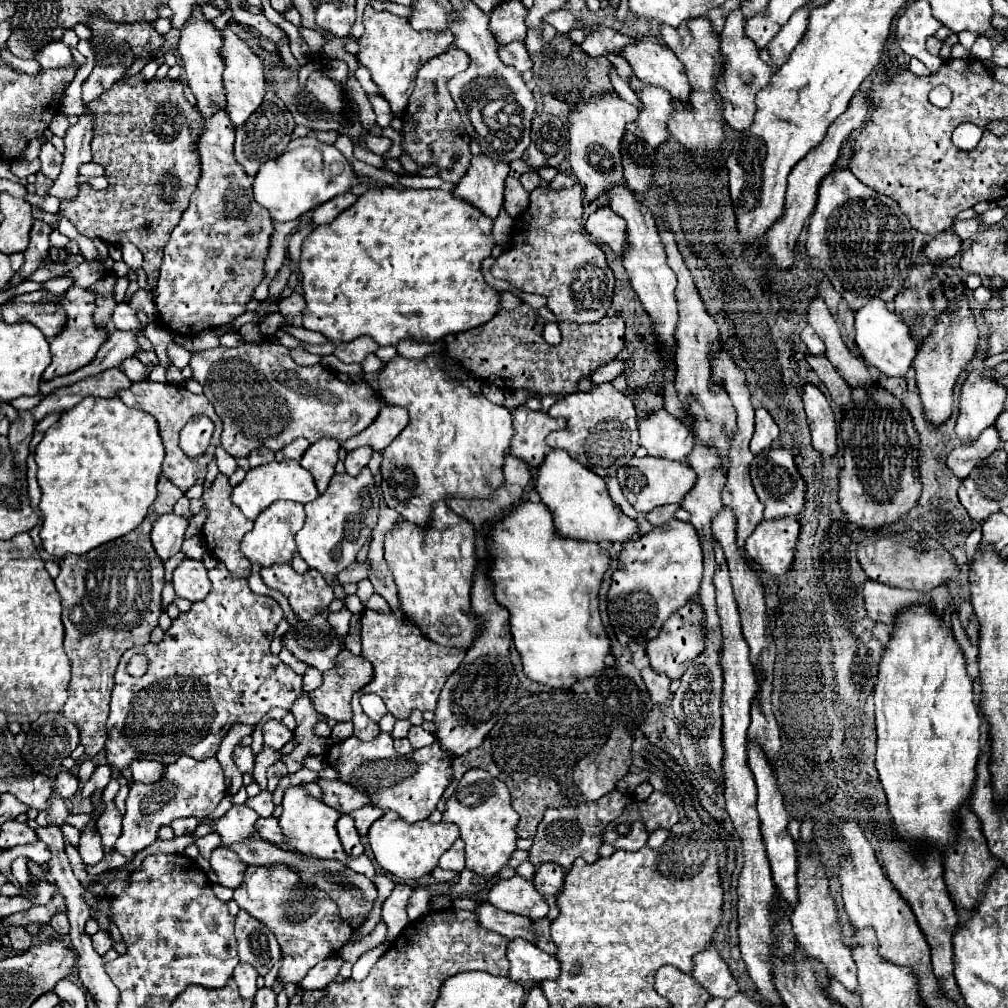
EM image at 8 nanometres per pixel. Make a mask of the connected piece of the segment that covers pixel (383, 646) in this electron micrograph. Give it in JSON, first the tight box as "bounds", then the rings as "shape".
{"bounds":[352,609,464,741],"shape":[[[366,609],[362,613],[362,657],[372,661],[374,679],[352,697],[352,723],[354,737],[362,741],[372,741],[378,735],[378,723],[370,721],[368,715],[362,711],[360,697],[364,693],[376,693],[386,703],[388,713],[392,713],[396,719],[408,719],[414,709],[420,709],[422,713],[434,711],[442,685],[464,659],[464,649],[444,647],[430,641],[422,635],[422,631],[414,625],[412,619],[396,619],[394,611],[376,613]]]}

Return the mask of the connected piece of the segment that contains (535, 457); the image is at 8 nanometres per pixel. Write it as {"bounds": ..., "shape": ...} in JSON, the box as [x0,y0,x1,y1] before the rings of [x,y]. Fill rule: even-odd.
{"bounds":[510,407,566,467],"shape":[[[518,407],[512,411],[514,437],[510,441],[510,453],[530,467],[538,467],[546,457],[546,435],[566,427],[564,419],[552,419],[548,413],[530,411],[528,407]]]}

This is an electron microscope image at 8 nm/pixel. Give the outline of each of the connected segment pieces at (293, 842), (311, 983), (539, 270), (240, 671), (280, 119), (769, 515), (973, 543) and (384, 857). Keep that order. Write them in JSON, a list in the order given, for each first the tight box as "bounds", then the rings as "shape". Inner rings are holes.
[{"bounds":[280,787,348,865],"shape":[[[304,787],[286,789],[282,809],[284,811],[280,817],[280,827],[292,849],[318,859],[336,859],[336,861],[342,861],[342,865],[348,865],[348,857],[342,849],[342,843],[336,831],[336,821],[340,819],[340,813],[336,809],[328,807],[322,799],[314,799],[312,795],[308,795]]]},{"bounds":[300,955,342,989],"shape":[[[332,955],[332,957],[328,957],[328,959],[324,959],[324,961],[320,961],[316,967],[312,967],[310,971],[308,971],[308,975],[300,981],[300,987],[304,987],[304,989],[324,989],[328,985],[328,983],[332,983],[332,979],[334,979],[338,975],[338,969],[342,967],[342,959],[338,957],[338,955]]]},{"bounds":[492,183,614,323],"shape":[[[576,183],[572,189],[548,191],[544,193],[540,187],[530,193],[530,207],[520,217],[524,225],[514,231],[512,247],[496,259],[492,267],[492,275],[496,279],[504,279],[512,283],[518,291],[524,293],[538,293],[548,299],[548,309],[560,321],[574,321],[574,323],[594,323],[608,315],[612,303],[612,289],[614,289],[614,275],[606,265],[604,251],[594,245],[586,231],[582,231],[582,187]]]},{"bounds":[106,563,302,771],"shape":[[[222,563],[210,569],[208,577],[212,581],[210,593],[202,601],[194,603],[188,613],[180,613],[160,643],[132,647],[120,659],[114,675],[110,717],[106,723],[106,759],[118,771],[128,769],[130,761],[136,761],[138,757],[146,757],[162,765],[170,765],[182,755],[194,759],[214,757],[232,725],[256,725],[272,707],[290,711],[290,705],[294,705],[298,693],[302,693],[302,677],[270,653],[274,631],[284,617],[282,607],[272,597],[252,593],[248,581],[232,575]],[[136,653],[144,653],[150,659],[148,673],[144,677],[130,677],[126,673],[126,665]]]},{"bounds":[234,93,294,177],"shape":[[[266,93],[264,95],[264,101],[260,105],[258,111],[252,113],[252,117],[236,129],[236,145],[234,145],[234,155],[238,157],[238,163],[244,167],[244,171],[254,177],[260,169],[260,165],[266,161],[266,159],[274,159],[278,157],[290,137],[292,137],[292,131],[294,131],[294,119],[290,115],[290,111],[284,107],[284,103],[274,95],[274,93]]]},{"bounds":[750,449,806,519],"shape":[[[764,449],[758,453],[750,465],[750,477],[754,491],[758,499],[764,503],[764,519],[776,519],[776,517],[796,517],[802,511],[804,505],[804,491],[806,483],[800,477],[794,455],[788,449]]]},{"bounds":[966,525,982,559],"shape":[[[978,525],[978,527],[968,535],[968,539],[966,539],[966,553],[968,553],[968,559],[972,559],[974,549],[978,547],[980,539],[982,539],[982,529],[980,529],[980,525]]]},{"bounds":[368,811,460,881],"shape":[[[386,811],[386,815],[374,821],[374,825],[368,831],[368,843],[380,869],[404,881],[414,881],[414,879],[422,879],[424,875],[430,875],[440,855],[446,853],[458,837],[460,831],[458,825],[454,823],[444,823],[444,821],[432,823],[428,819],[418,823],[408,823],[402,821],[402,817],[398,817],[398,813],[394,811]]]}]

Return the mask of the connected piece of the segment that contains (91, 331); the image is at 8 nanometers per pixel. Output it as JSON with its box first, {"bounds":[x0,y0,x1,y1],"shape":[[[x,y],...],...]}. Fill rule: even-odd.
{"bounds":[44,285,110,379],"shape":[[[72,285],[62,299],[62,305],[66,309],[66,317],[68,317],[68,325],[64,327],[64,331],[50,343],[50,351],[52,351],[52,365],[48,365],[48,369],[44,371],[44,379],[52,379],[58,375],[68,375],[84,365],[88,365],[94,359],[94,353],[98,353],[98,345],[102,345],[102,341],[106,341],[106,337],[110,335],[104,327],[98,327],[94,323],[94,309],[96,309],[96,297],[92,289],[84,289],[84,287],[76,287]]]}

